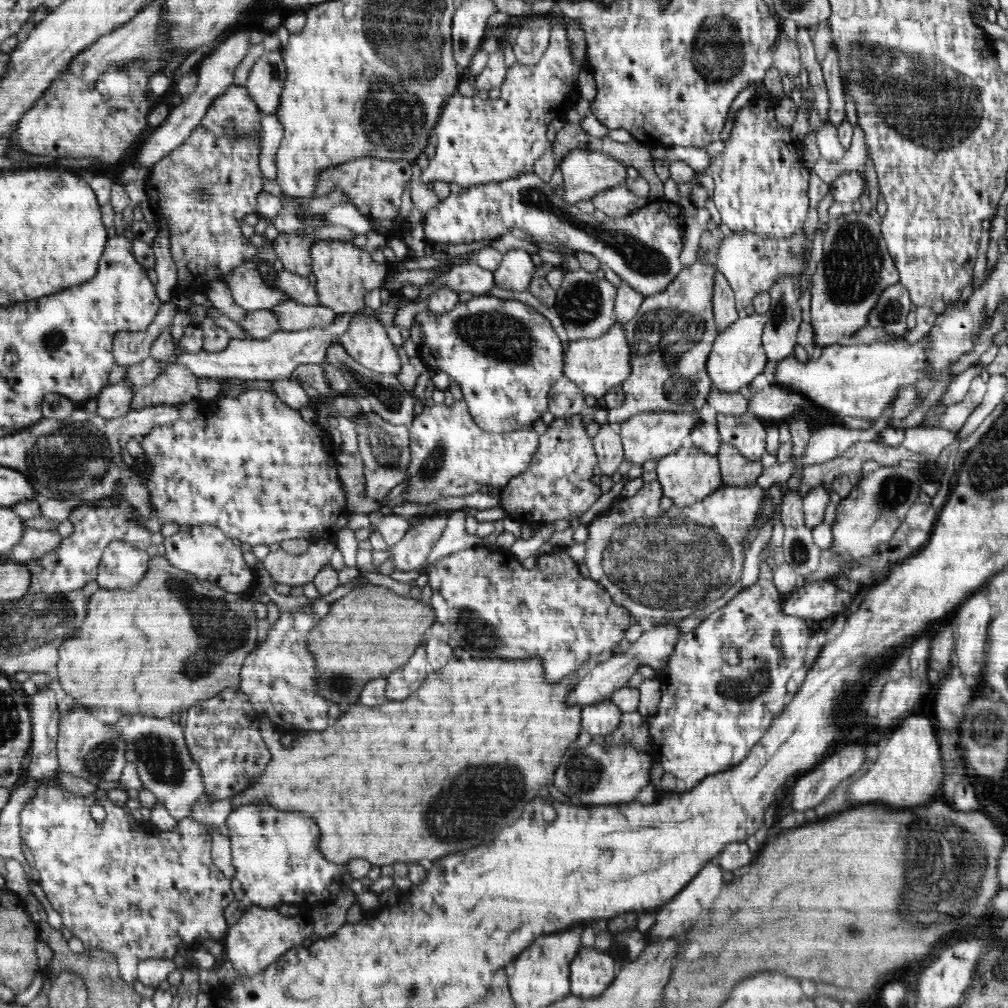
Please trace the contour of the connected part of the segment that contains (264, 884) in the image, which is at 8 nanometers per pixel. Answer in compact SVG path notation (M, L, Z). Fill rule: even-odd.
M270 801L240 805L227 816L225 833L231 842L231 859L246 896L252 905L265 909L277 908L281 904L309 904L331 900L340 895L345 884L342 880L342 867L330 862L320 853L320 827L308 816L300 812L282 811L272 807Z

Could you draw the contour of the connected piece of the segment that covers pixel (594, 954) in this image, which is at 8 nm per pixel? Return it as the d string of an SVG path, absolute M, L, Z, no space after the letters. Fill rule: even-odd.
M582 947L570 962L570 994L581 998L600 996L617 976L616 961L594 947Z

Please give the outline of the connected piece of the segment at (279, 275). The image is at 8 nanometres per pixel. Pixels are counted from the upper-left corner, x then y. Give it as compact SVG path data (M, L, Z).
M286 269L276 271L273 276L273 288L304 306L319 305L315 286L308 281L308 277L302 277Z

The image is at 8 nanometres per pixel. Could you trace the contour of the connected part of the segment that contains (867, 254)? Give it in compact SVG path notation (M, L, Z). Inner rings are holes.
M853 211L830 221L824 234L824 256L811 277L810 324L816 350L848 343L867 324L867 316L885 288L898 284L899 272L890 257L881 223L870 213Z

